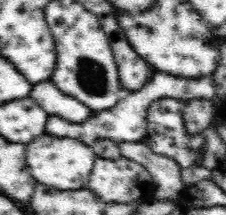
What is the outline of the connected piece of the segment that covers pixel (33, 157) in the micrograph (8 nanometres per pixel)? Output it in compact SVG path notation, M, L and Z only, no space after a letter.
M41 135L37 137L37 141L27 145L27 165L29 165L31 175L39 183L51 185L63 191L85 189L97 158L98 155L92 146L89 147L75 139L59 139L53 135Z

